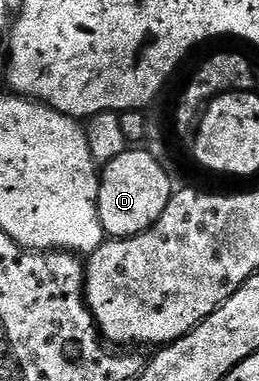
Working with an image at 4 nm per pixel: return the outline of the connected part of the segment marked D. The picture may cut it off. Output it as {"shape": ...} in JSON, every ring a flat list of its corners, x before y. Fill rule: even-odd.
{"shape":[[126,149,119,157,104,164,99,175,101,188,97,194,97,208,106,236,130,239,156,225,159,217,163,217,175,190,169,174,167,168,144,149]]}

